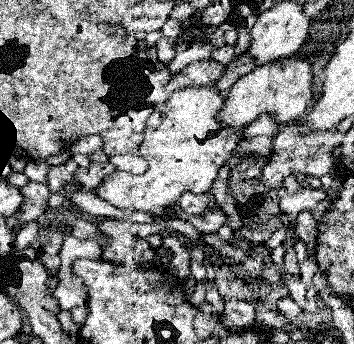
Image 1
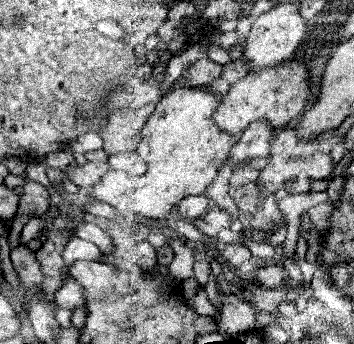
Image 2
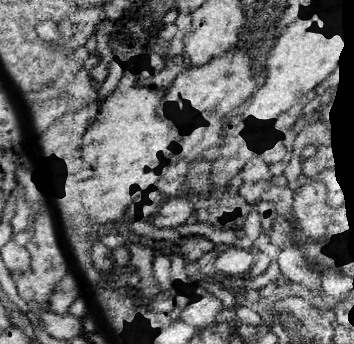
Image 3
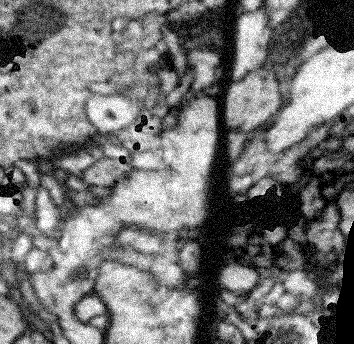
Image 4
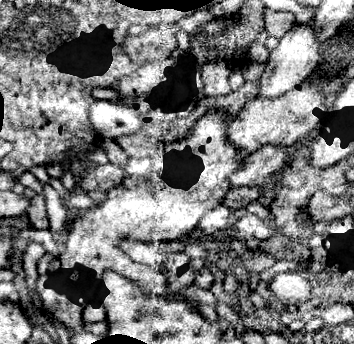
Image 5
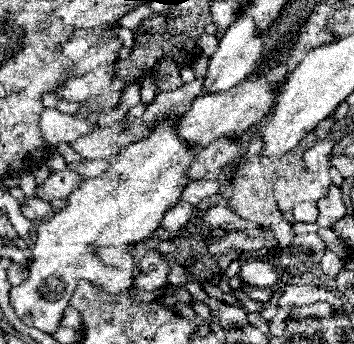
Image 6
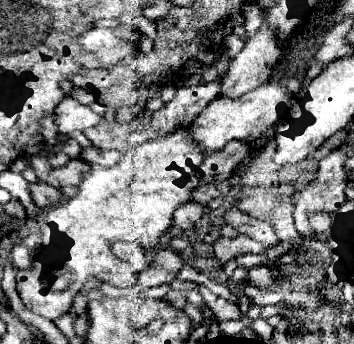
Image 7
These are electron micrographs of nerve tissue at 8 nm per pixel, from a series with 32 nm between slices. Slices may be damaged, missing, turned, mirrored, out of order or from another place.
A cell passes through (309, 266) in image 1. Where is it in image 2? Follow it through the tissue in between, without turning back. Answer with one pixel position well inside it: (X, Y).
(308, 270)

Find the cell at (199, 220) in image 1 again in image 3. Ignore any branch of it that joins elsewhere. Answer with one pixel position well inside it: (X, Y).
(175, 212)

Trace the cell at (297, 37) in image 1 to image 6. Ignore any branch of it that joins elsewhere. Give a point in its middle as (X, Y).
(240, 48)

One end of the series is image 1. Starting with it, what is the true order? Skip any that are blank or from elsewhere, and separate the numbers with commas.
1, 2, 3, 4, 5, 6, 7

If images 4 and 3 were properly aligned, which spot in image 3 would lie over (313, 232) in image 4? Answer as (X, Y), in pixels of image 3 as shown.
(303, 210)

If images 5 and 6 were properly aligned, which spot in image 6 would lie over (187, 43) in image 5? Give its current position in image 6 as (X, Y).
(133, 41)

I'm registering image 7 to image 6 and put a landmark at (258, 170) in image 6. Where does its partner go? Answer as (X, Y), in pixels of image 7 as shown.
(273, 173)

